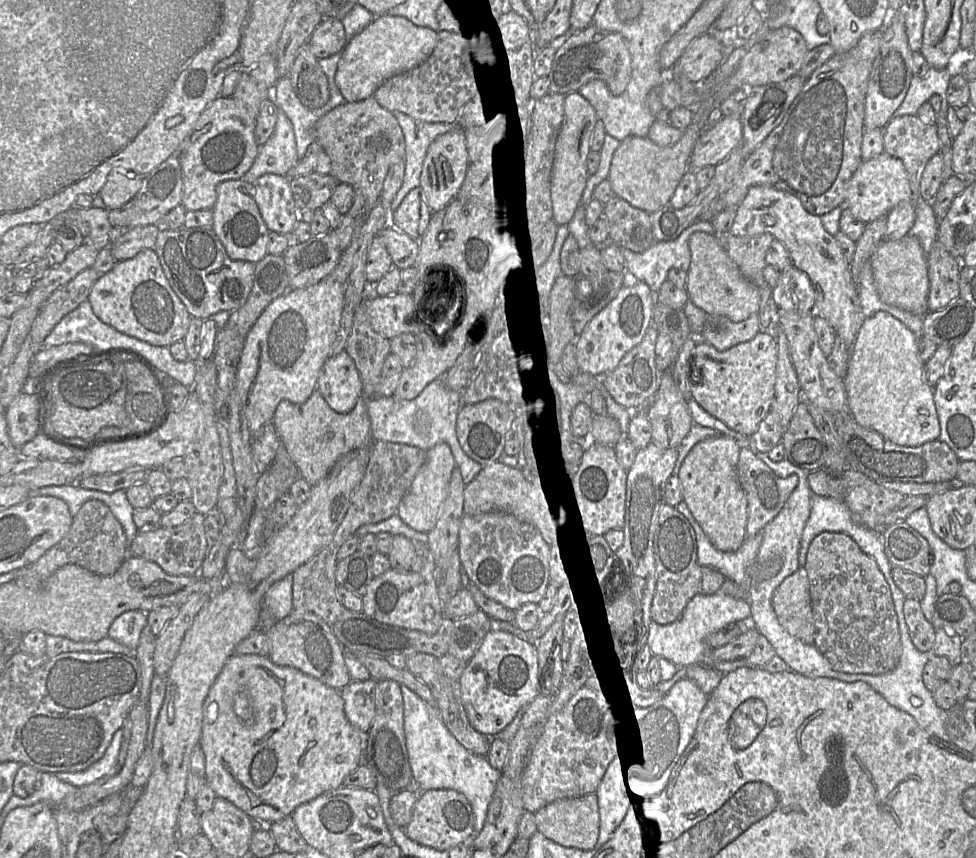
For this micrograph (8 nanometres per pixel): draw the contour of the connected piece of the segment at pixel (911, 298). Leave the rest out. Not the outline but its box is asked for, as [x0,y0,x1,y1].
[870,235,929,316]

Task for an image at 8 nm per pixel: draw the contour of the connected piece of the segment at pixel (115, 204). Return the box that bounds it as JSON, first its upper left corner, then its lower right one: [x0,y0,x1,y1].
[99,170,142,210]

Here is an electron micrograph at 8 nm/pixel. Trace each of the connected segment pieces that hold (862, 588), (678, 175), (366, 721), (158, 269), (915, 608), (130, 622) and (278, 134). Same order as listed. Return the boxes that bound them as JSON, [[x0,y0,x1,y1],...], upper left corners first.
[[803,532,902,675],[607,117,699,213],[339,678,376,733],[87,249,192,347],[903,598,936,653],[107,610,147,650],[241,109,298,184]]

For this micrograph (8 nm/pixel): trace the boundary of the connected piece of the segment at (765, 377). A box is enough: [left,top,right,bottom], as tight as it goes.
[691,331,777,437]

